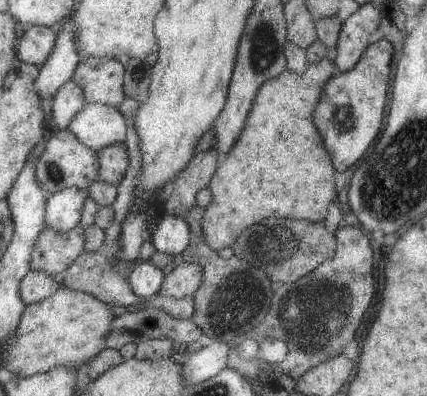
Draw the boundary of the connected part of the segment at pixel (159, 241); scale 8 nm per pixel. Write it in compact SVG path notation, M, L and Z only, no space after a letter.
M163 214L163 218L159 220L159 224L153 228L149 242L153 244L155 252L159 254L167 254L167 256L175 256L179 252L183 252L189 244L189 226L185 224L185 220L177 214Z

